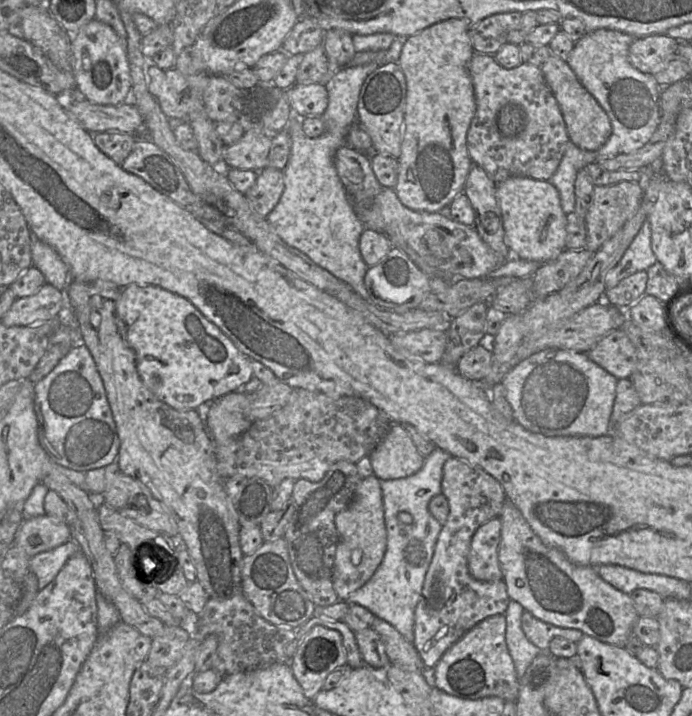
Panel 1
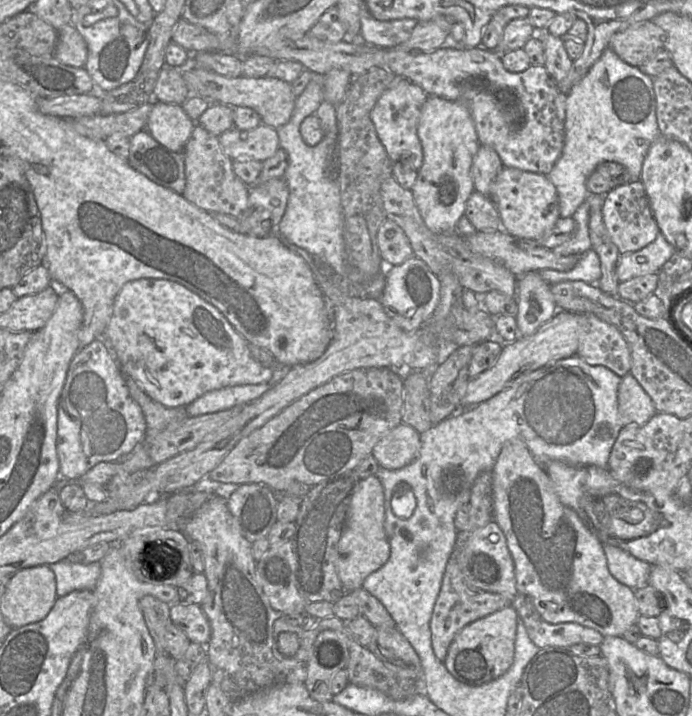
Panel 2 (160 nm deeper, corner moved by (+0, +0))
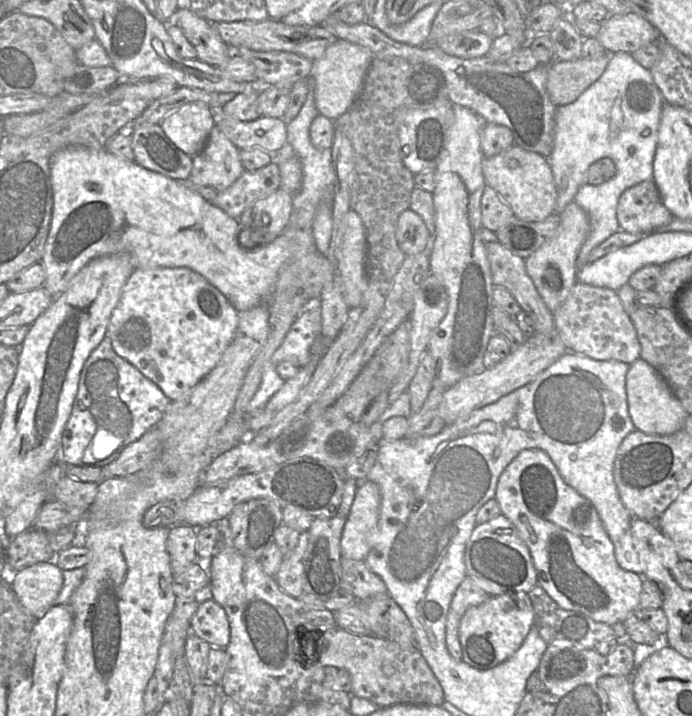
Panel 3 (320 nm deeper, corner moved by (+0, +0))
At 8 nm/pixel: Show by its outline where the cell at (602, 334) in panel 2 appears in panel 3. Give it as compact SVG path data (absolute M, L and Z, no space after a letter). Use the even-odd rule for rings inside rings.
M576 283L565 301L553 312L555 329L568 351L594 360L618 360L632 364L640 358L635 327L617 295L609 288Z

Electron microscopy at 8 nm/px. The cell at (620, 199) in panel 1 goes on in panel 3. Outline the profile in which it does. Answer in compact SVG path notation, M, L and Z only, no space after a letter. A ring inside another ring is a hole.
M652 180L626 189L618 200L616 216L620 231L631 234L649 234L673 219Z

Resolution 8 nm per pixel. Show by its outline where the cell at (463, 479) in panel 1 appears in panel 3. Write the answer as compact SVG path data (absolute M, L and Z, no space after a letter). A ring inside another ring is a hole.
M468 575L457 588L452 598L446 621L446 646L449 654L455 660L462 659L462 649L458 633L461 618L469 608L484 603L490 597Z

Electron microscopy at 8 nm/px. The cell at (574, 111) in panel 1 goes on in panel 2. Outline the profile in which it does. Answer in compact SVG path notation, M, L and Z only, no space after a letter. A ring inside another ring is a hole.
M546 31L542 33L544 44L544 66L552 79L559 83L569 73L573 60L568 56L562 37L554 36Z

